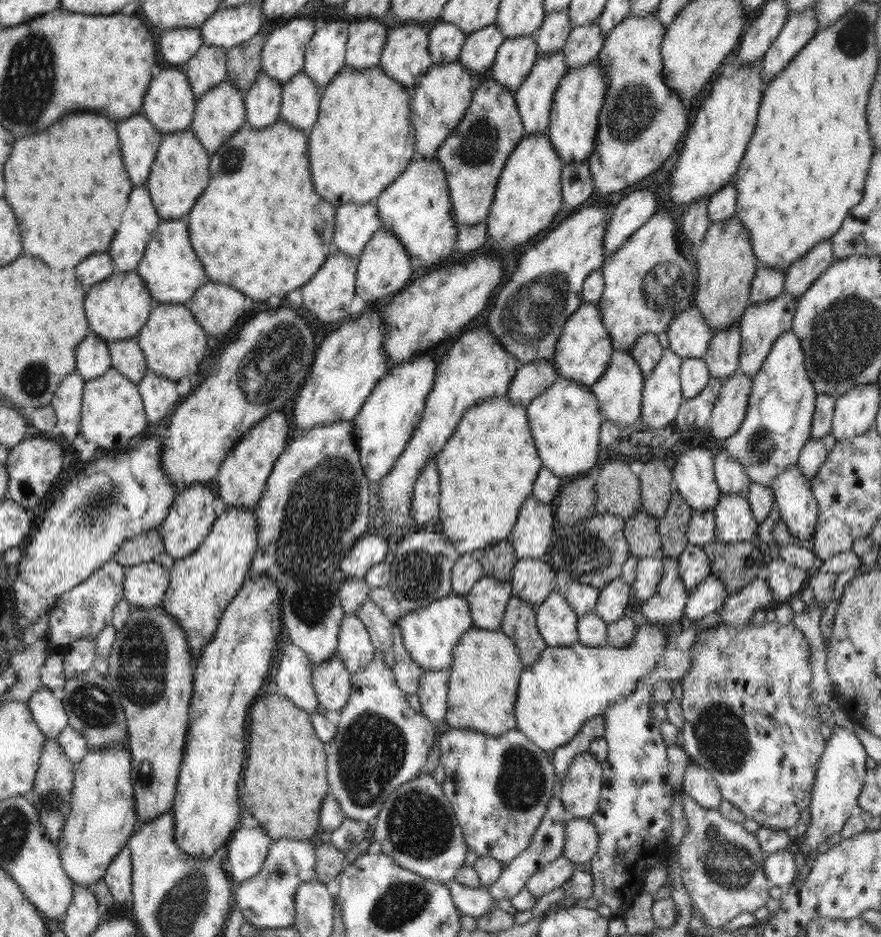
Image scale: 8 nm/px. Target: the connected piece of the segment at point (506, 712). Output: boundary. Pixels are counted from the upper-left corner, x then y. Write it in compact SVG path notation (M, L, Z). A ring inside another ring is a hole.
M474 626L468 629L458 641L458 644L454 647L453 650L453 661L451 667L449 668L449 681L448 681L448 712L446 712L445 721L450 728L469 728L470 730L476 730L482 734L486 734L492 737L499 737L501 734L504 734L506 731L511 731L516 729L516 717L514 716L514 707L515 700L517 697L517 688L519 683L520 673L524 670L521 658L519 657L517 648L514 646L510 636L506 636L502 630L482 630Z

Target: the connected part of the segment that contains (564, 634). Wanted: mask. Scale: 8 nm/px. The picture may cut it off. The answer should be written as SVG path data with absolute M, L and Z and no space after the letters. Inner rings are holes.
M559 588L554 589L544 602L535 607L536 626L547 646L572 646L579 642L579 616L560 595Z

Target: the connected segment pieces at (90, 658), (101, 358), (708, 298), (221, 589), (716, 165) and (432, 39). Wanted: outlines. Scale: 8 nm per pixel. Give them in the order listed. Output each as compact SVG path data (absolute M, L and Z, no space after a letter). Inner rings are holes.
M81 638L65 646L64 650L65 678L74 678L94 666L96 656L95 638Z
M89 330L88 335L78 344L75 367L75 373L85 382L103 376L111 369L110 352L106 341L102 341Z
M735 215L724 222L711 223L702 241L696 254L698 280L693 304L702 311L706 325L716 335L738 323L750 307L749 294L759 260L754 256L748 230Z
M231 506L230 508L220 509L218 514L219 517L214 521L202 544L191 555L171 561L169 565L170 586L168 586L166 595L161 602L161 607L169 615L172 615L178 624L181 624L180 628L187 638L189 653L196 662L201 657L203 648L212 640L225 608L248 579L249 566L256 552L258 540L257 516L253 509Z
M763 58L753 62L753 64L742 64L730 75L725 77L717 74L712 80L712 89L708 96L703 96L704 104L698 110L694 123L688 129L688 135L684 140L684 146L679 151L680 156L672 172L672 182L670 182L669 200L676 204L678 210L686 210L689 204L704 196L712 196L717 190L724 188L737 173L740 161L744 156L749 140L757 128L757 114L759 113L760 102L762 102L763 92L766 84L761 79L763 71Z
M436 22L428 33L433 64L454 62L460 56L467 35L449 22Z

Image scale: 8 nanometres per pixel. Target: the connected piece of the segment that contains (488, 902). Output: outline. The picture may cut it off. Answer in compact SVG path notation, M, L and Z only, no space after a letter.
M452 880L447 883L447 887L450 889L450 894L456 908L462 915L467 914L468 916L478 918L498 901L495 900L484 886L468 888Z

